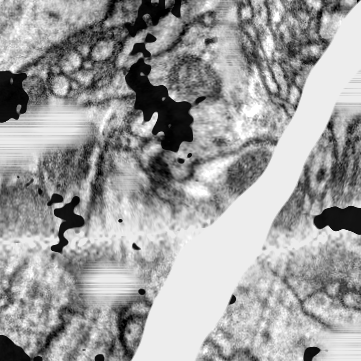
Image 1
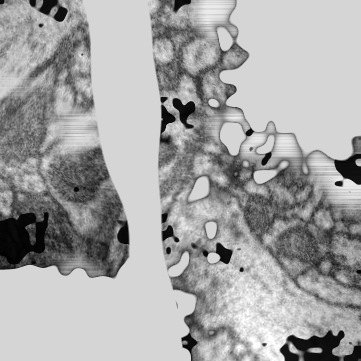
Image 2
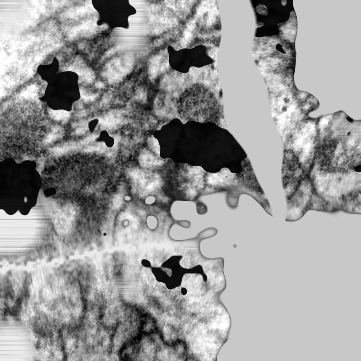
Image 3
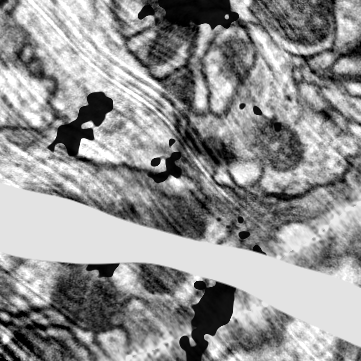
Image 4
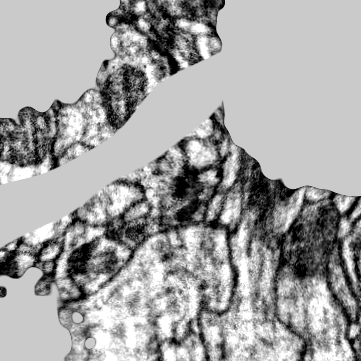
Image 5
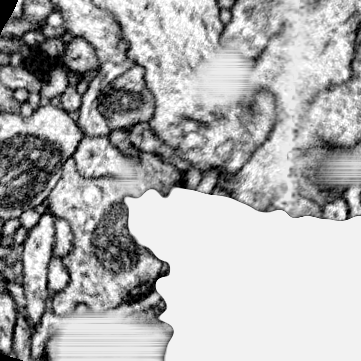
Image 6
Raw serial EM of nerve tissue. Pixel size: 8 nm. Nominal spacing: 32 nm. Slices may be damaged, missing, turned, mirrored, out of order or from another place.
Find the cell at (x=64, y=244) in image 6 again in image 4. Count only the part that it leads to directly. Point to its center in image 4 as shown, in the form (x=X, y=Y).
(x=310, y=93)

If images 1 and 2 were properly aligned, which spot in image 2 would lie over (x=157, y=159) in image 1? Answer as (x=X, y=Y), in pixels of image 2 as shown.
(x=235, y=164)

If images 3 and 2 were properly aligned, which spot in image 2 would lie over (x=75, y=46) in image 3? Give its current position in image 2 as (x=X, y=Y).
(x=78, y=27)

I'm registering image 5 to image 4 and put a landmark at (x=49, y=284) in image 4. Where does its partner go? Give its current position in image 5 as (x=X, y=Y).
(x=303, y=292)

